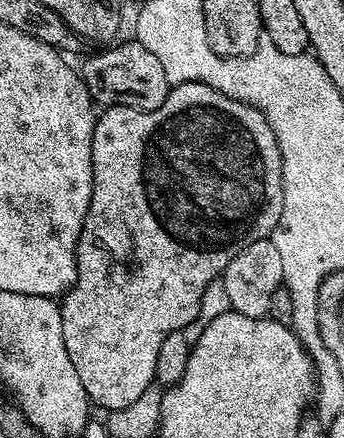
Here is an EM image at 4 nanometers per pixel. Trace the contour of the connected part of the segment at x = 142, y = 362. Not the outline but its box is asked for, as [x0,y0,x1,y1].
[60,82,283,412]

